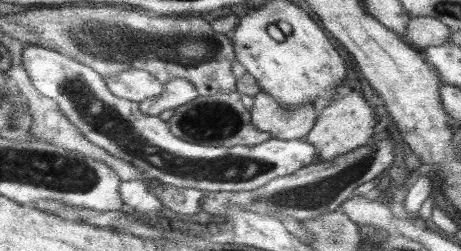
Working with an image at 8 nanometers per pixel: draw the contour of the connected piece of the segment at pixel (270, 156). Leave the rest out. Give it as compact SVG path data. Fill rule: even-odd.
M31 44L26 45L21 52L21 61L27 75L31 78L32 84L35 86L37 91L49 96L55 103L59 104L59 108L62 113L65 114L65 117L79 129L79 131L89 140L91 143L102 147L107 153L114 155L115 157L124 159L129 163L139 167L142 171L145 171L150 177L157 179L158 181L162 181L167 185L174 185L175 187L194 187L195 189L200 189L201 191L209 191L209 192L234 192L234 191L249 191L252 189L257 189L262 185L265 185L268 181L274 180L275 178L280 178L292 173L295 173L298 169L302 167L308 166L309 164L315 163L317 161L316 157L316 149L314 145L307 143L306 140L301 139L289 139L285 141L284 139L269 139L267 141L252 145L252 146L244 146L244 145L234 145L234 146L214 146L213 144L198 144L198 143L189 143L187 140L179 139L179 137L175 137L170 132L170 127L168 123L164 120L161 120L159 116L155 115L145 115L140 111L140 104L131 101L130 99L121 99L117 95L113 95L105 80L99 73L97 73L94 69L91 69L89 66L83 65L83 63L79 63L79 60L73 59L68 55L63 55L55 50L47 49L46 47L34 46Z

